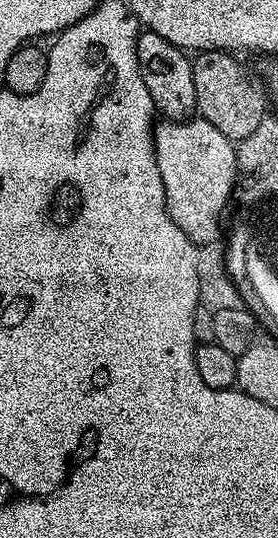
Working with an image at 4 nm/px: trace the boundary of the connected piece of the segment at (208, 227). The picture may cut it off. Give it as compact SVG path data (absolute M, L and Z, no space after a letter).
M190 117L180 121L161 121L153 133L153 152L163 177L165 204L171 221L200 245L218 238L221 210L230 206L237 182L237 153L234 140L223 137L211 121Z

